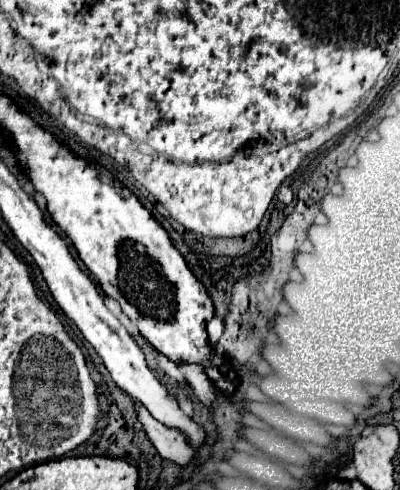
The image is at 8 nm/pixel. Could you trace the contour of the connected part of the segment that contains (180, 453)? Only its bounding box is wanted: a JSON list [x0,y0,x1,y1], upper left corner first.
[134,401,194,467]

